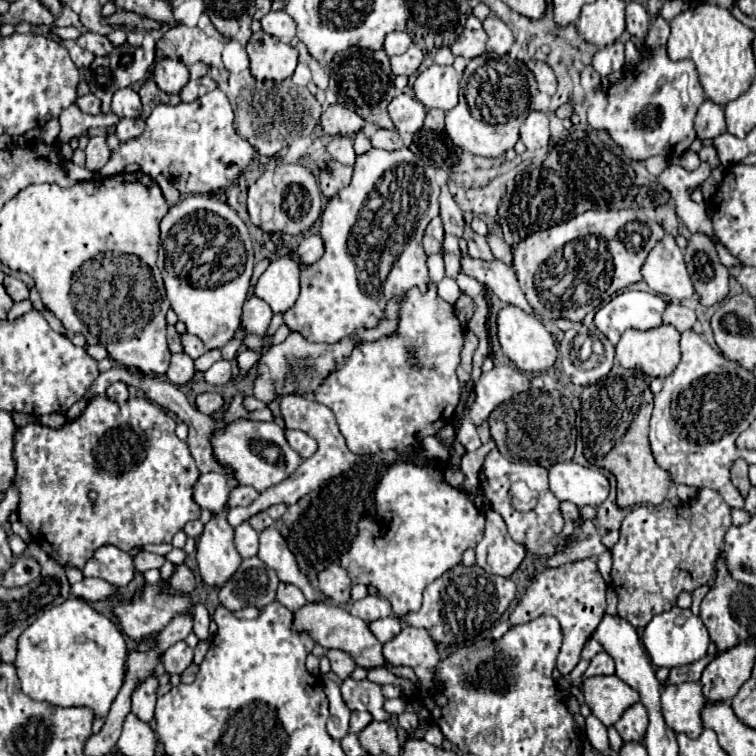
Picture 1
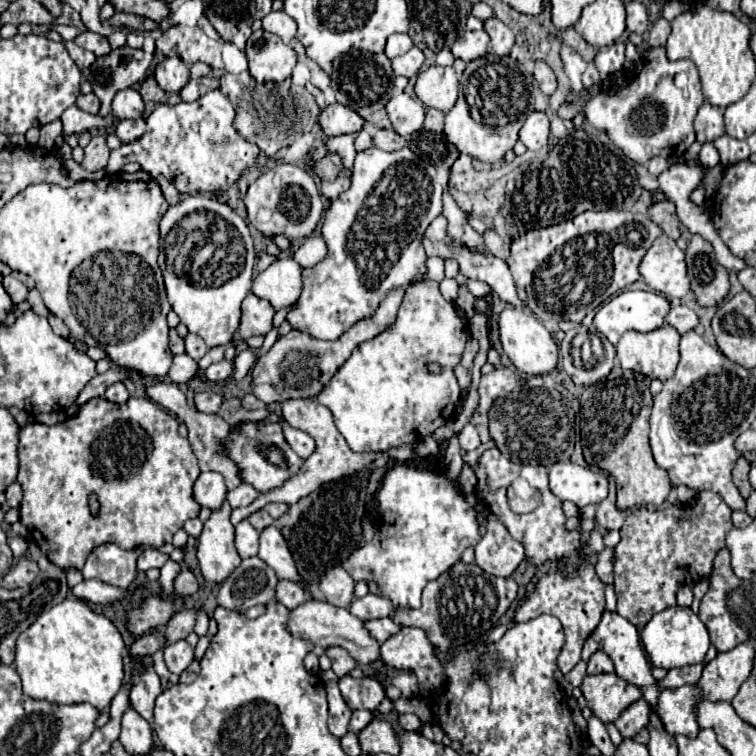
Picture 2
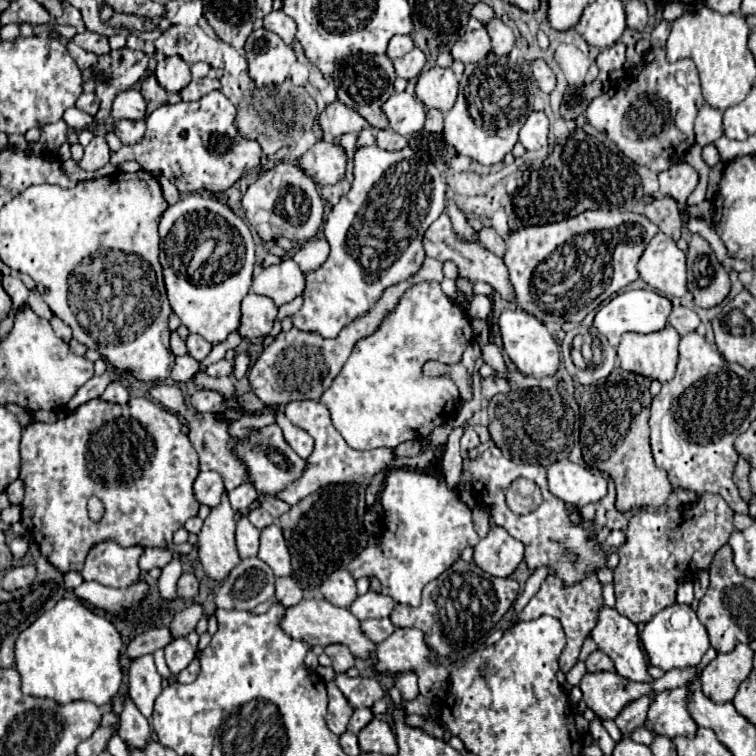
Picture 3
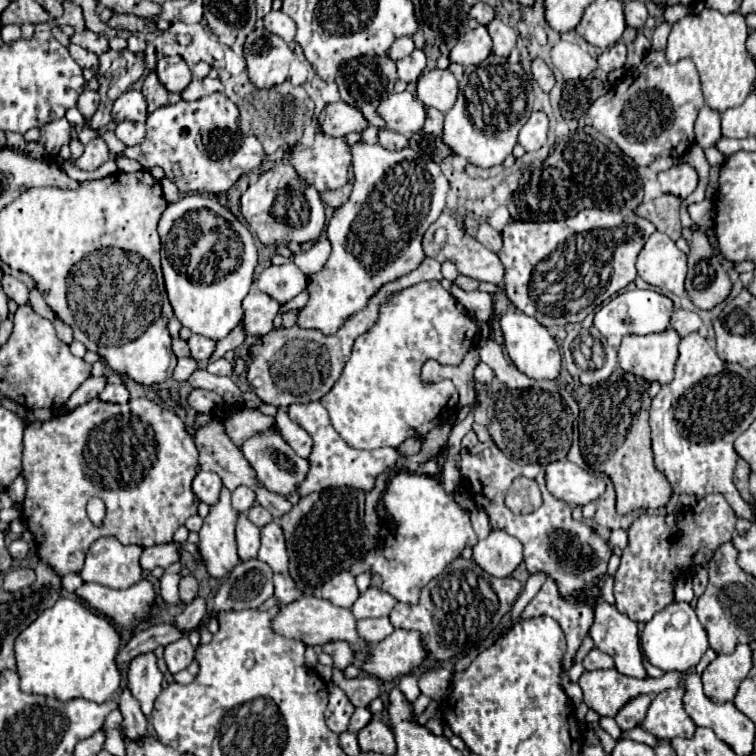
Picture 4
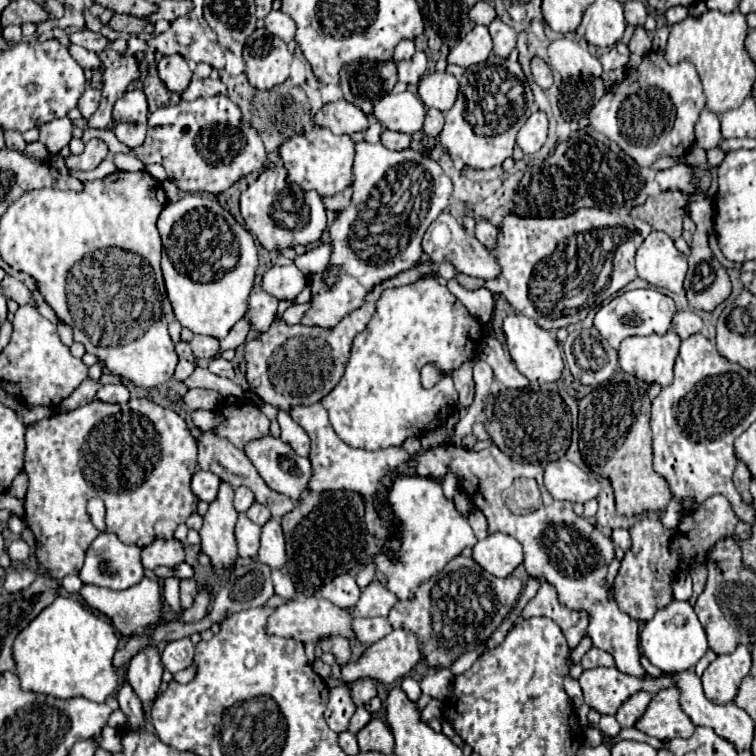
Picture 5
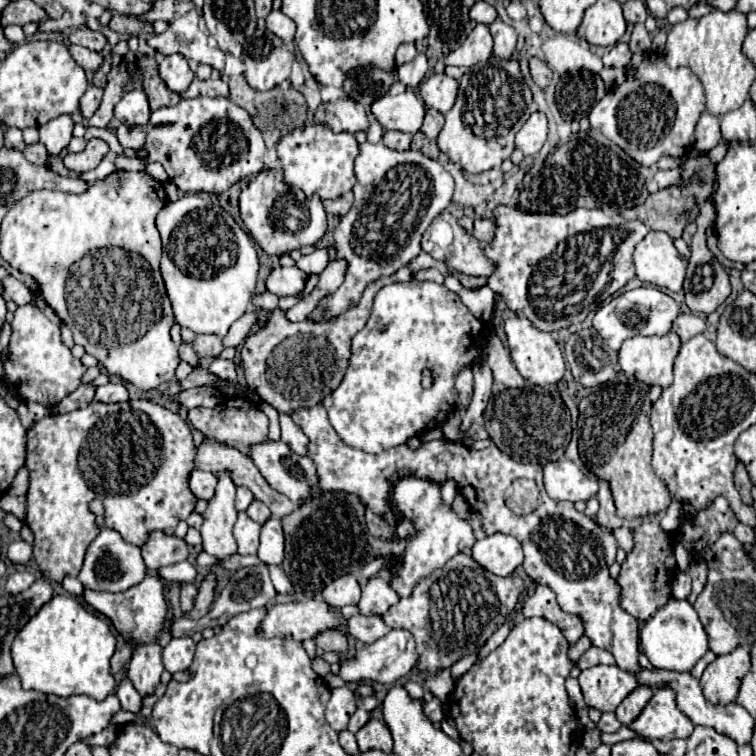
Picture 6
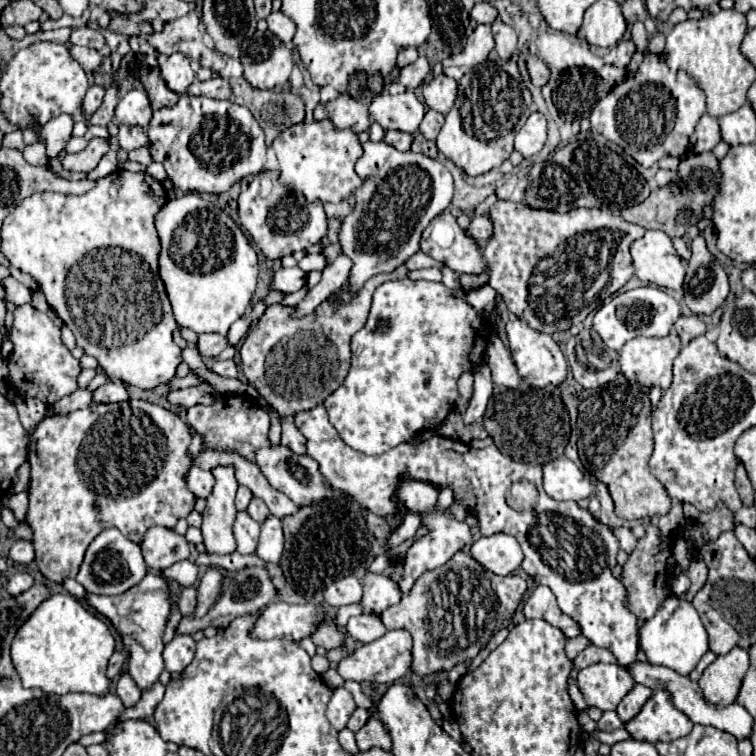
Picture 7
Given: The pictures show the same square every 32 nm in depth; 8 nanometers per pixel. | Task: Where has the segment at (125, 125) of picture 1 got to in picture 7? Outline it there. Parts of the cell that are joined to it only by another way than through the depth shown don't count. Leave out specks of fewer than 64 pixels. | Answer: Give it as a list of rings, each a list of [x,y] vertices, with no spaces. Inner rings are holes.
[[[120,126],[118,132],[118,144],[126,152],[142,148],[148,144],[148,130],[142,126]]]

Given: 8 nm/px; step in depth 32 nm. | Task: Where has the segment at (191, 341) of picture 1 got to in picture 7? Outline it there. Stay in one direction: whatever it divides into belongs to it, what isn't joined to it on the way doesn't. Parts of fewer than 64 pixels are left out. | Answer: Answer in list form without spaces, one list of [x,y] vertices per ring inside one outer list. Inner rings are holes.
[[[200,334],[200,338],[198,338],[198,350],[204,358],[218,356],[228,346],[230,344],[224,334]]]

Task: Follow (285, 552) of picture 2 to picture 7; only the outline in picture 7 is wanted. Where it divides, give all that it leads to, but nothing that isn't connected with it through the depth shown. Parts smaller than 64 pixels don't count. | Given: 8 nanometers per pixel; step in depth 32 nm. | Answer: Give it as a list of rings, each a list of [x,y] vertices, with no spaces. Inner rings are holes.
[[[268,516],[262,522],[262,534],[256,548],[256,556],[268,564],[278,564],[284,550],[284,536],[282,536],[282,520],[276,516]]]

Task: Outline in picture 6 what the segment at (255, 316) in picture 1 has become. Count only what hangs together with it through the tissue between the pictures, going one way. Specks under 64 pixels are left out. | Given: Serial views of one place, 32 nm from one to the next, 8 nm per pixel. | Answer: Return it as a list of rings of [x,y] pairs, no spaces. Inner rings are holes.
[[[266,292],[266,294],[262,294],[262,296],[254,296],[254,298],[252,298],[252,302],[254,302],[254,306],[258,306],[258,308],[260,308],[258,324],[262,324],[262,322],[266,320],[268,312],[270,312],[272,308],[276,308],[276,306],[278,306],[278,296],[276,296],[276,294],[272,294],[272,292]]]

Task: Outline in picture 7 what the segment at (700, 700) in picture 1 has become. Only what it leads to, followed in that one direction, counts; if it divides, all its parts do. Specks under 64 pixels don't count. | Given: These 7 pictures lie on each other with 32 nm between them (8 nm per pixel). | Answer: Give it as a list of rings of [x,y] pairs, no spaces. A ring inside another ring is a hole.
[[[656,690],[644,708],[628,722],[624,722],[626,732],[632,740],[640,742],[668,742],[688,736],[692,730],[692,720],[670,704],[670,694]]]

